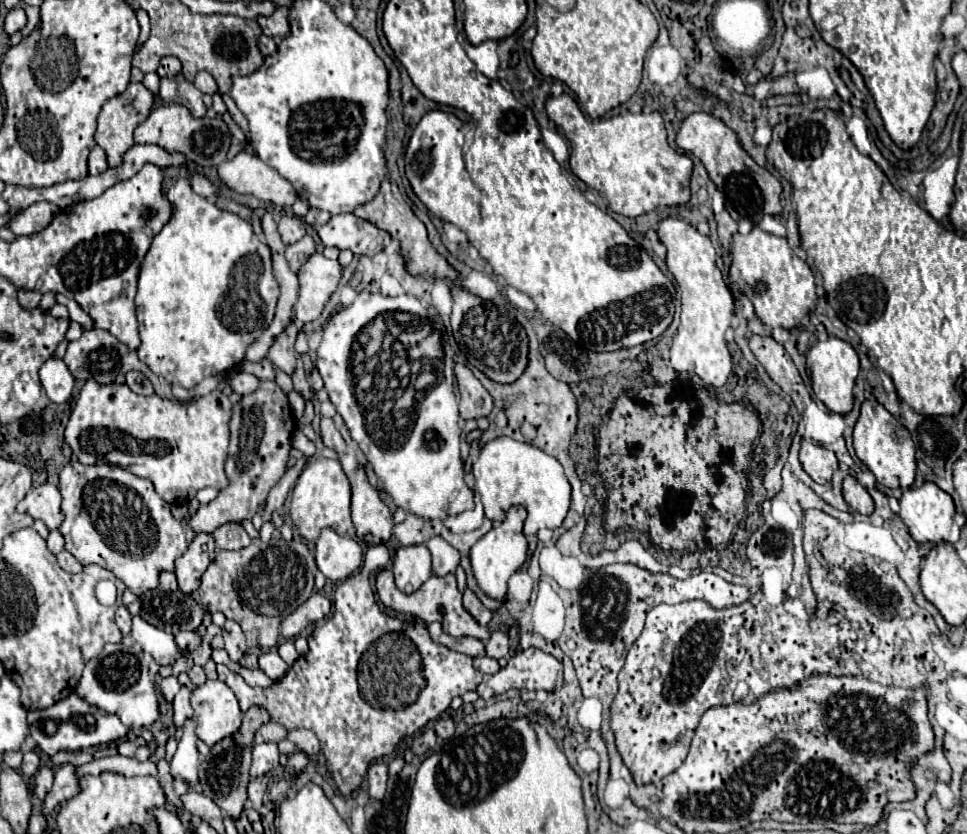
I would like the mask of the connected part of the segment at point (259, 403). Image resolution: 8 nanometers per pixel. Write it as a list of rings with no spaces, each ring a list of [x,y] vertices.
[[[262,381],[258,391],[244,395],[240,403],[234,405],[230,419],[230,455],[226,461],[226,475],[230,485],[218,493],[208,505],[200,505],[198,513],[190,517],[188,527],[196,533],[212,533],[224,523],[239,523],[251,520],[260,505],[266,501],[268,491],[286,473],[286,463],[290,459],[290,437],[294,431],[294,417],[288,407],[288,397],[274,381]]]

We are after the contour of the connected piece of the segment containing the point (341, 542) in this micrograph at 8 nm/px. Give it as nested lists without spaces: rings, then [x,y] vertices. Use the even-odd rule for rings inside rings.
[[[324,529],[316,541],[316,565],[330,581],[344,581],[362,565],[362,547],[350,537]]]

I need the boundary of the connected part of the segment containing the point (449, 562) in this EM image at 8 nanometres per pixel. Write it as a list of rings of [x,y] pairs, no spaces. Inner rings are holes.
[[[432,537],[428,541],[428,551],[432,555],[432,573],[434,575],[444,577],[444,575],[456,571],[458,563],[460,563],[460,553],[450,543],[446,543],[440,537]]]

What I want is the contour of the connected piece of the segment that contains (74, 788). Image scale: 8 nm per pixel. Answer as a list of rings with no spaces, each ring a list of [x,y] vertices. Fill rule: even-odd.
[[[62,765],[56,771],[52,791],[46,795],[46,799],[42,803],[44,815],[52,813],[58,803],[72,799],[78,793],[80,793],[80,775],[76,773],[76,765]]]

